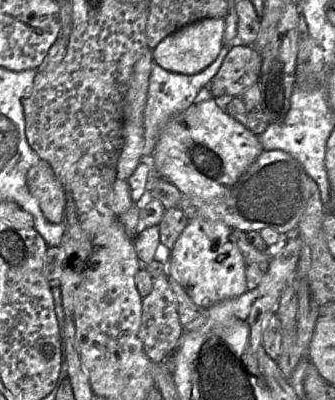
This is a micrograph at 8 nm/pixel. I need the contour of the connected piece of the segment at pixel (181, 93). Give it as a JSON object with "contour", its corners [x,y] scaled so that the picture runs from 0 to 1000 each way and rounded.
{"contour":[[[666,110],[648,145],[606,178],[576,185],[549,188],[516,183],[493,175],[472,160],[457,158],[445,193],[445,213],[439,230],[439,253],[430,278],[430,373],[427,385],[454,385],[478,333],[496,310],[525,288],[555,275],[570,260],[582,258],[594,230],[621,218],[651,183],[684,118]]]}

